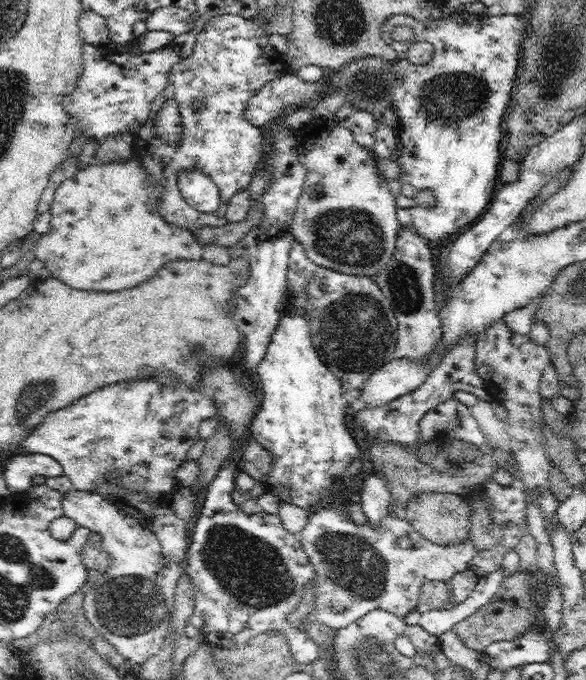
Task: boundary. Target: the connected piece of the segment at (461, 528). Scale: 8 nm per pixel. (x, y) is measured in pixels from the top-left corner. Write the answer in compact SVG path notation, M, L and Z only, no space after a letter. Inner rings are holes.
M422 492L408 500L406 516L410 524L424 537L436 544L448 546L469 540L471 506L469 500L452 493Z

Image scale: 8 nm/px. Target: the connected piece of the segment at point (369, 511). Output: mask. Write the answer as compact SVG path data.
M372 471L364 478L361 489L361 507L368 520L367 522L373 528L378 528L380 520L386 518L390 513L388 508L390 507L391 492L379 474Z

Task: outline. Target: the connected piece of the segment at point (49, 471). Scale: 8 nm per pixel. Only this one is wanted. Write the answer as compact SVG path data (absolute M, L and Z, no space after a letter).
M47 454L12 456L4 462L4 481L11 493L22 493L30 488L34 476L58 477L62 476L62 465Z

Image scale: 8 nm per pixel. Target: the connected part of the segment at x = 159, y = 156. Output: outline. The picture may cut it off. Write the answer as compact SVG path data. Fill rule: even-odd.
M264 12L253 20L236 14L212 17L197 34L192 54L171 68L166 88L152 100L148 120L140 125L140 130L133 137L134 152L142 161L142 167L148 173L150 181L163 184L158 212L174 226L188 231L225 226L225 214L230 200L237 193L247 191L253 175L267 156L270 141L266 136L269 126L252 125L246 119L244 110L248 106L248 100L264 84L280 78L288 72L288 68L283 53L272 46L264 24ZM202 98L203 105L196 111L192 102ZM166 99L178 101L178 111L184 125L180 144L164 142L155 129L156 115ZM187 169L196 169L212 178L220 192L218 210L200 212L186 203L179 193L177 177Z

